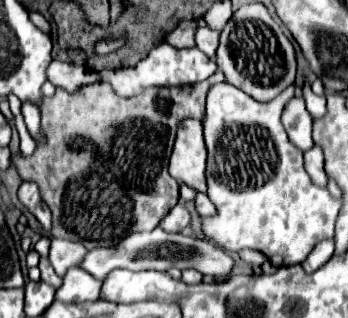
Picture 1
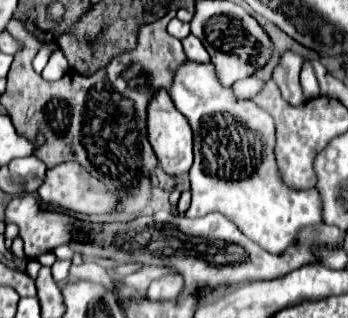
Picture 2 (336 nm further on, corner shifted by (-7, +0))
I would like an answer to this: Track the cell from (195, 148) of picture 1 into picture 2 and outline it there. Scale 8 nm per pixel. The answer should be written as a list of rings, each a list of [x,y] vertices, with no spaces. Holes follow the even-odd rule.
[[[159,90],[149,104],[147,132],[149,132],[151,146],[153,146],[155,154],[159,156],[161,168],[171,176],[187,174],[193,164],[193,132],[191,132],[191,126],[187,124],[187,118],[175,108],[167,90]]]

